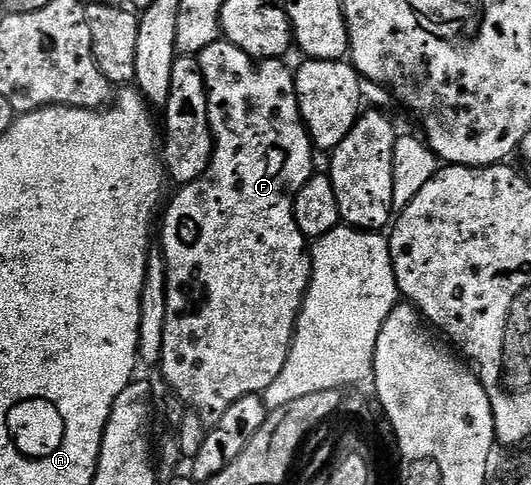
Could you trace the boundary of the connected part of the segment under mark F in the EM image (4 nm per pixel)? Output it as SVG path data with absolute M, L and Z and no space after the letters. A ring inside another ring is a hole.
M219 41L208 45L196 56L202 76L206 82L208 97L208 117L210 132L214 134L214 156L208 169L196 181L179 186L178 196L170 203L166 216L161 216L162 244L160 250L166 258L166 296L168 297L168 317L164 321L164 349L160 370L166 383L183 399L189 410L195 411L202 422L213 425L232 405L232 401L240 401L240 397L262 395L280 377L280 369L284 369L284 361L288 361L290 346L294 340L294 327L298 323L298 315L302 311L302 303L306 300L306 291L310 287L311 252L308 250L308 239L297 227L294 216L294 199L301 187L315 174L314 155L316 148L310 141L310 134L302 124L300 105L296 97L294 84L295 72L285 67L282 59L254 59L241 51L236 45Z

